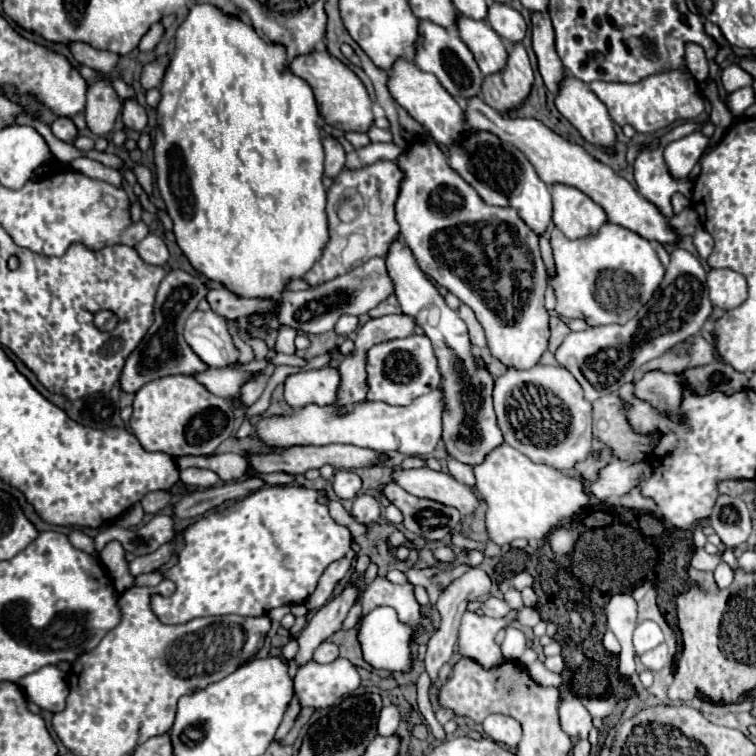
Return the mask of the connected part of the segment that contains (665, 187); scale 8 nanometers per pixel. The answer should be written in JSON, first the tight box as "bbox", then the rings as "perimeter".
{"bbox":[634,122,704,218],"perimeter":[[[684,122],[676,128],[672,128],[670,132],[666,132],[664,136],[660,136],[656,148],[644,148],[636,156],[634,178],[638,184],[638,192],[646,200],[656,204],[662,210],[662,214],[668,218],[674,216],[672,206],[670,206],[670,196],[676,194],[678,190],[692,190],[692,182],[674,180],[674,176],[670,176],[670,170],[666,168],[666,162],[664,162],[664,148],[670,142],[680,140],[690,132],[702,130],[702,126],[704,124],[700,124],[700,122]]]}

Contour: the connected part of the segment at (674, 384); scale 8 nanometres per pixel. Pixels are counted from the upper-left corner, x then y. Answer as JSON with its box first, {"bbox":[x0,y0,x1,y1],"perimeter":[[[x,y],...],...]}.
{"bbox":[636,370,682,418],"perimeter":[[[650,370],[640,382],[636,382],[636,394],[648,400],[658,410],[678,418],[678,404],[682,398],[682,382],[676,374],[662,370]]]}

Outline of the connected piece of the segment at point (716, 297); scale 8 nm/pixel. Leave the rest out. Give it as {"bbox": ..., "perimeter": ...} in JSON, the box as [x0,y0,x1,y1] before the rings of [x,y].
{"bbox":[708,268,748,310],"perimeter":[[[718,268],[708,272],[708,292],[712,304],[724,310],[740,306],[748,296],[744,276],[728,268]]]}

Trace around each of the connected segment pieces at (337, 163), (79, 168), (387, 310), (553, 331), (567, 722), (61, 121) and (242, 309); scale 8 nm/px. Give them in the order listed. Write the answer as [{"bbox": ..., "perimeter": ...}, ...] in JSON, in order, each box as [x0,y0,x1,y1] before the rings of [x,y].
[{"bbox":[324,138,344,178],"perimeter":[[[326,138],[324,140],[324,174],[328,178],[336,178],[338,172],[342,172],[344,168],[344,148],[340,142],[336,142],[336,138]]]},{"bbox":[70,156,122,186],"perimeter":[[[88,156],[74,158],[74,160],[70,162],[70,168],[76,170],[76,172],[80,172],[80,174],[86,174],[86,176],[90,176],[90,178],[106,180],[106,182],[110,182],[110,184],[114,184],[114,186],[120,186],[120,182],[122,182],[122,176],[120,176],[118,170],[108,168],[108,166],[96,162],[96,160],[88,158]]]},{"bbox":[368,296,400,318],"perimeter":[[[388,296],[382,304],[378,304],[376,308],[372,308],[368,314],[372,318],[378,318],[378,316],[384,316],[384,314],[398,314],[400,312],[400,304],[396,300],[396,296]]]},{"bbox":[548,316,570,352],"perimeter":[[[550,316],[550,340],[548,340],[548,352],[556,352],[556,348],[562,344],[562,340],[570,334],[570,328],[556,316]]]},{"bbox":[560,698,592,738],"perimeter":[[[564,698],[560,704],[560,724],[562,730],[572,738],[588,738],[592,728],[592,718],[582,706],[580,698]]]},{"bbox":[52,116,76,142],"perimeter":[[[58,116],[54,122],[52,122],[52,134],[62,140],[62,142],[72,142],[76,138],[76,126],[70,118],[62,118]]]},{"bbox":[206,288,268,320],"perimeter":[[[226,288],[210,290],[210,292],[206,294],[206,300],[208,300],[210,308],[212,308],[218,316],[228,318],[228,320],[240,320],[240,318],[248,316],[250,312],[268,308],[268,302],[238,298],[238,296],[234,296],[234,294],[232,294],[230,290],[226,290]]]}]

